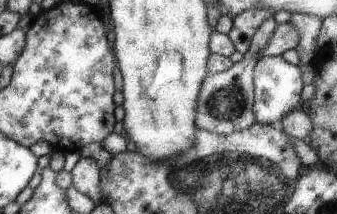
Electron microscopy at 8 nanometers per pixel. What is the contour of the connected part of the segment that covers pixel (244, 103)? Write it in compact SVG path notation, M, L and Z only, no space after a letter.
M273 16L267 18L254 33L251 45L243 54L242 60L232 65L228 70L210 74L203 82L199 92L198 113L195 118L198 130L227 135L234 131L247 129L257 122L253 109L255 101L253 70L259 61L261 52L267 48L271 41L277 25Z

